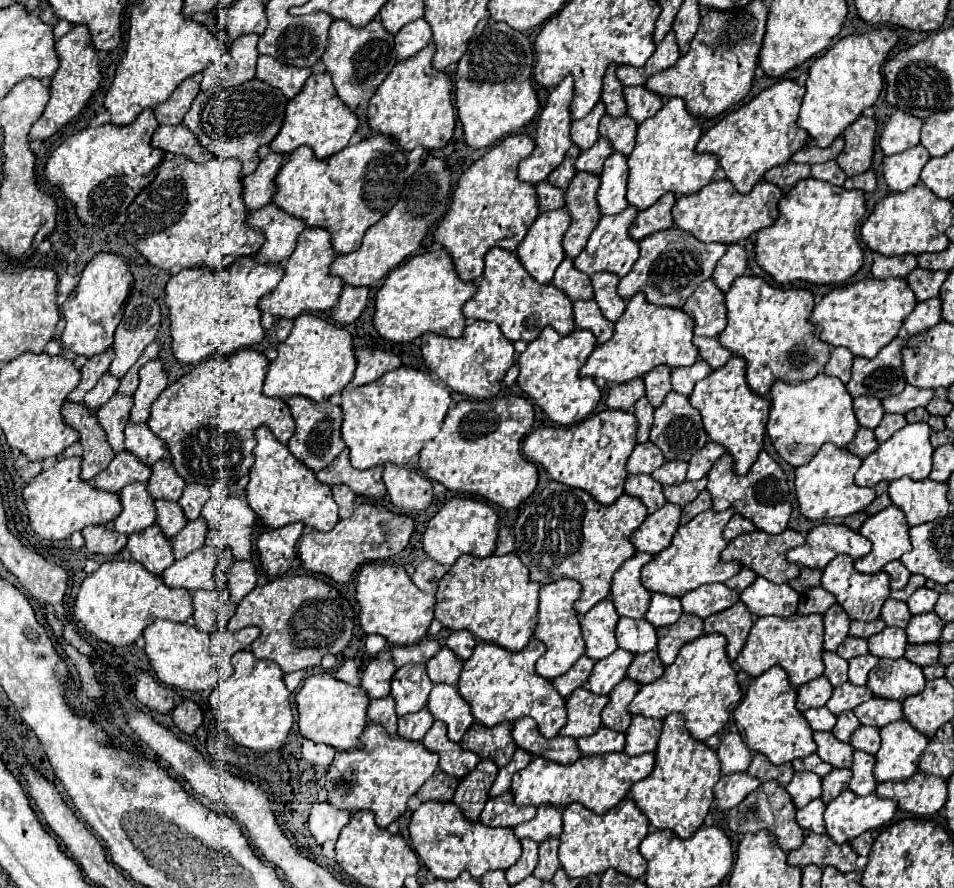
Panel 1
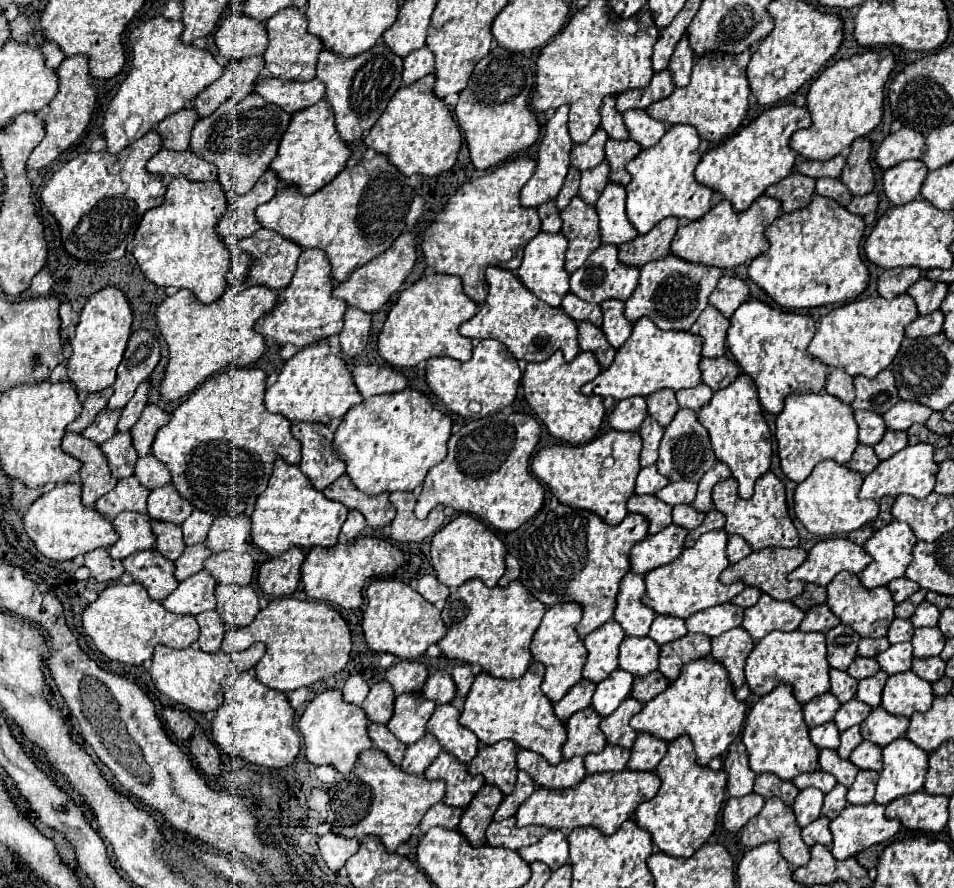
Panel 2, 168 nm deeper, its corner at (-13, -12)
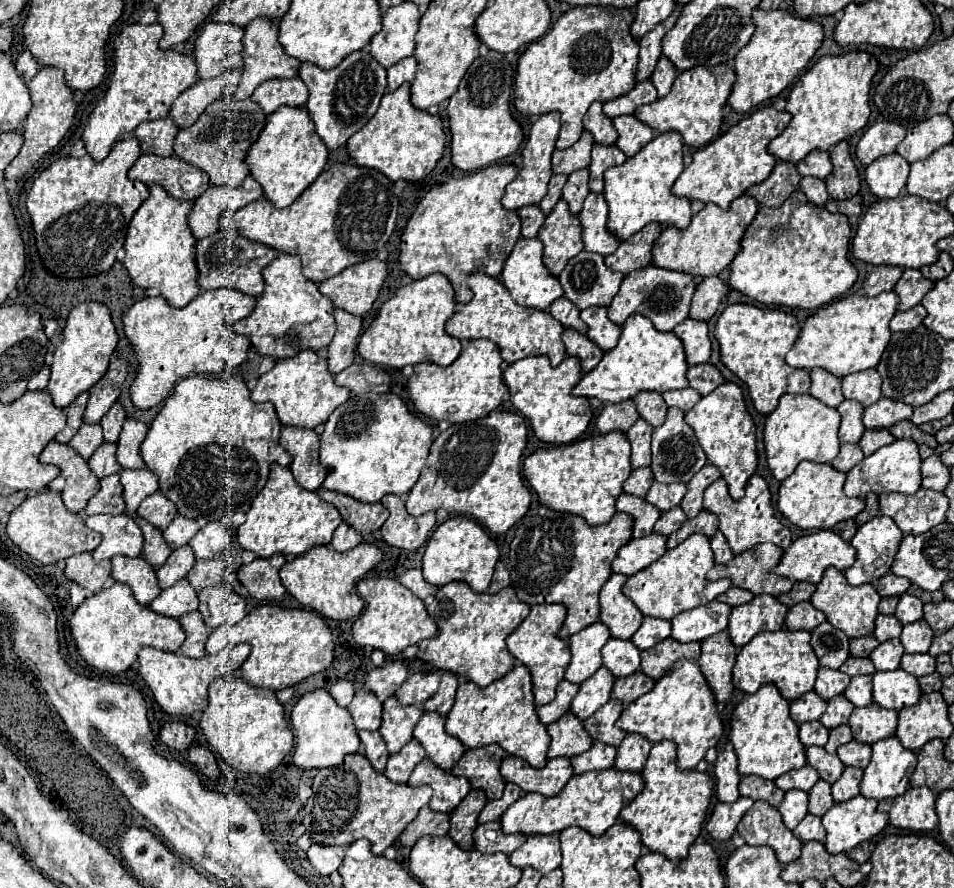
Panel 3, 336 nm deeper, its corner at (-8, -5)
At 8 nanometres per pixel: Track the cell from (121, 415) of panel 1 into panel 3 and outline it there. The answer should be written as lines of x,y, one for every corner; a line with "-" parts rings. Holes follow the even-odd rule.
104,441
104,443
94,451
94,455
88,459
90,469
92,469
100,479
102,479
102,477
108,477
108,475
114,475
114,473
120,471
120,465
116,463
116,449
118,449
116,443

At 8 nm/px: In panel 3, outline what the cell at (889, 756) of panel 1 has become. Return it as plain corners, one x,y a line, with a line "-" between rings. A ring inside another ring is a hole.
888,737
874,743
872,761
864,769
860,793
876,801
902,795
910,787
910,777
916,763
916,753
906,749
898,737

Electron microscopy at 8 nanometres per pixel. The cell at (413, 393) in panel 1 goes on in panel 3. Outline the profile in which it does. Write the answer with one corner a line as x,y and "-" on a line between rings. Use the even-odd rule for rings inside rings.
362,393
350,397
342,403
326,421
324,433
320,435
320,463
330,469
322,487
346,493
364,503
376,503
384,495
404,495
408,493
420,477
420,471
426,463
430,445
432,445
434,425
424,423
416,413
412,413
404,399
394,393

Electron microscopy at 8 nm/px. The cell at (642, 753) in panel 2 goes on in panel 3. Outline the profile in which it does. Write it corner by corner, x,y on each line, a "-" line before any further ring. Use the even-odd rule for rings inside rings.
638,733
626,735
622,745
618,747
614,767
620,771
642,771
648,759
648,753
650,753
650,741
646,741
644,737
638,737

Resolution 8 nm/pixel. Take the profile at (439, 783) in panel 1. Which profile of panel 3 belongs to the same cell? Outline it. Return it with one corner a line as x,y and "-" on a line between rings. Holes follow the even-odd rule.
426,805
420,809
418,817
400,835
400,845
412,847
422,835
446,835
448,833
448,821
450,821
448,813
432,811

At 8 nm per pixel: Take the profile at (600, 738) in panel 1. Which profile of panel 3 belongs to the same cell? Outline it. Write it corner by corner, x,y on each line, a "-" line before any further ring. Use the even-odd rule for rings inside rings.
594,741
590,751
584,751
576,757
572,757
572,767
574,773
586,773
586,771
600,771
600,769
610,769
614,767
614,759
616,759
616,749
612,745
602,745
598,741

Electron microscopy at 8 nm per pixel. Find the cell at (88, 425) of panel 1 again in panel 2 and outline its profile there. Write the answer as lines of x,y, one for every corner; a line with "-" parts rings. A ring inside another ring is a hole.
65,434
61,450
81,462
81,500
87,508
91,508
103,494
107,494
117,484
117,480
109,474
107,460
103,460
103,452
95,448
91,440
83,440
83,436

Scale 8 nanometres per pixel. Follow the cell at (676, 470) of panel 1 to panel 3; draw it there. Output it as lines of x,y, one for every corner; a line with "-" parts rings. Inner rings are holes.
654,481
650,491
646,493
646,501
656,505
660,511
666,511
670,507
676,507
682,503
686,495
686,485
684,483
658,483

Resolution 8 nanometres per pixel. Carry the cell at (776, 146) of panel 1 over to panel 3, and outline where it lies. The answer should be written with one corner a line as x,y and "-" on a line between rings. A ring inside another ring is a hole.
772,105
756,109
752,115
730,127
724,135
698,149
692,155
692,163
676,179
672,191
678,197
700,199
704,203
712,201
722,209
728,209
738,195
744,195
748,187
762,183
772,173
776,157
768,153
768,145
786,129
788,123
790,123
788,111
778,111

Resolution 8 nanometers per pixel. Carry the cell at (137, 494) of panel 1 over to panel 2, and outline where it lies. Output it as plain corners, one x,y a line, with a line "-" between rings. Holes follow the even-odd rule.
135,512
117,514
113,528
119,534
115,546
109,548
109,556
115,560
125,560
127,556
155,548
155,534
149,528
149,516
135,516

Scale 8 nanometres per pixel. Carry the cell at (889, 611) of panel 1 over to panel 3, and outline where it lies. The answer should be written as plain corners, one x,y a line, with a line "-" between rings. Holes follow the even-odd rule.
878,615
876,617
874,637
878,641
888,641
888,639
900,637
900,633
902,633
902,623
894,615

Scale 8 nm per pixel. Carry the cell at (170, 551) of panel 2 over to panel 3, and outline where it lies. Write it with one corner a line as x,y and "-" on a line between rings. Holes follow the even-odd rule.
136,513
132,515
132,519
140,525
140,529
144,533
144,549
142,549
142,555
146,557
146,561
150,565
154,565
158,569
170,557
172,549
166,545
164,535
162,535
160,529
154,529
148,521
142,521

